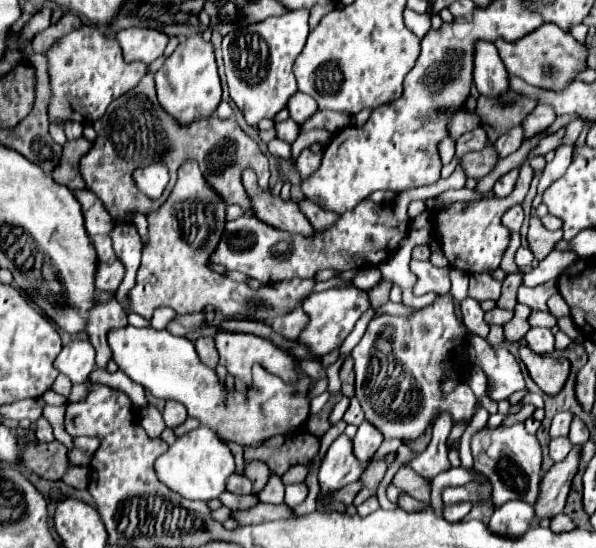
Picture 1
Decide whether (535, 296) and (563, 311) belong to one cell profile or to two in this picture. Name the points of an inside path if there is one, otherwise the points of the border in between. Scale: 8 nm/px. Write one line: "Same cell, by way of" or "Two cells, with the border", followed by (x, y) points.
Two cells, with the border (549, 312), (549, 297), (558, 292)

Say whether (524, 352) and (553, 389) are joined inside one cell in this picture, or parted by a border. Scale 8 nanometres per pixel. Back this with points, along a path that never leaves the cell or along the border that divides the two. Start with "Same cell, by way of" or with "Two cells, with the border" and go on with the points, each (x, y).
Same cell, by way of (541, 370)

